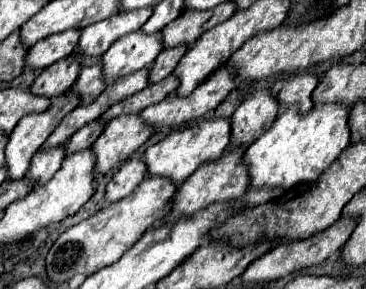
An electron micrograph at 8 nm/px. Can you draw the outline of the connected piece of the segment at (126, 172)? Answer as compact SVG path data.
M129 158L123 166L113 174L107 184L107 202L117 202L133 192L133 188L145 178L145 162L141 158Z

